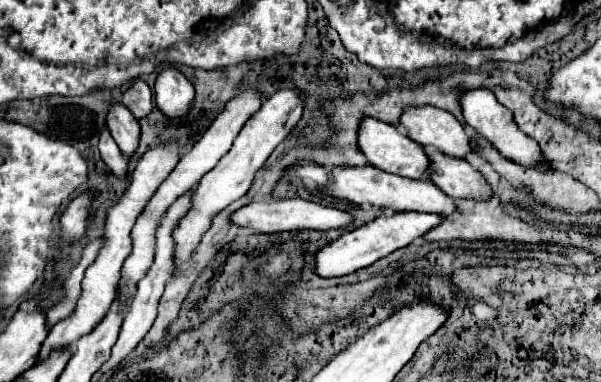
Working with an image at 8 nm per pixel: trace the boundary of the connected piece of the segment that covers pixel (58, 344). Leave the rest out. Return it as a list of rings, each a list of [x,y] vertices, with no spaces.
[[[163,145],[149,149],[137,163],[137,169],[133,171],[131,183],[127,187],[127,191],[123,193],[123,197],[119,199],[119,203],[115,207],[109,209],[107,213],[107,223],[105,223],[105,245],[101,247],[97,261],[87,269],[85,279],[83,279],[83,293],[77,301],[77,309],[75,315],[59,321],[47,335],[47,339],[41,345],[41,351],[37,355],[37,363],[45,361],[49,357],[49,353],[53,349],[63,349],[63,347],[71,347],[75,345],[83,335],[91,333],[91,329],[95,329],[99,325],[99,321],[107,315],[113,299],[115,299],[115,291],[117,291],[117,281],[119,281],[119,269],[123,265],[123,261],[129,257],[131,247],[133,247],[133,239],[131,239],[131,229],[139,217],[139,213],[145,209],[145,205],[149,203],[149,199],[155,195],[155,191],[159,189],[159,185],[167,179],[167,175],[173,171],[173,167],[179,161],[179,151],[175,149],[175,145],[167,145],[167,149],[163,149]]]

